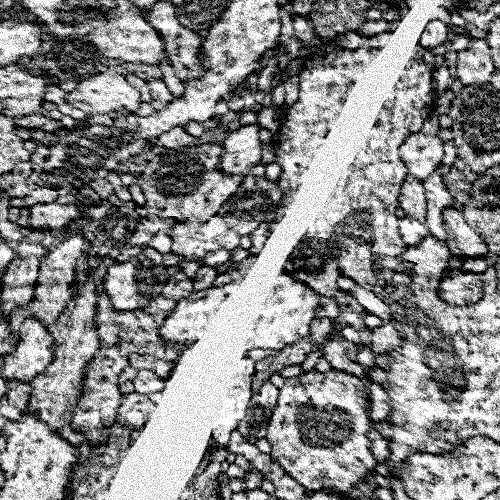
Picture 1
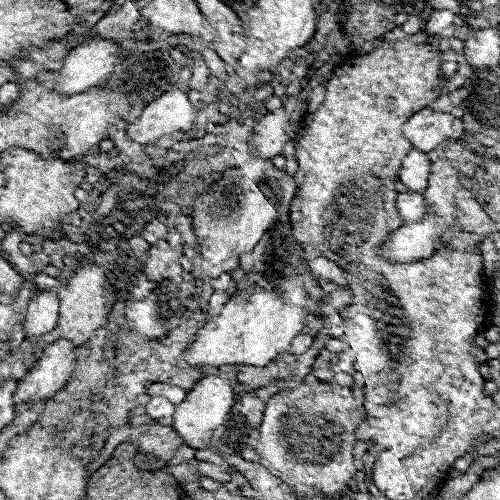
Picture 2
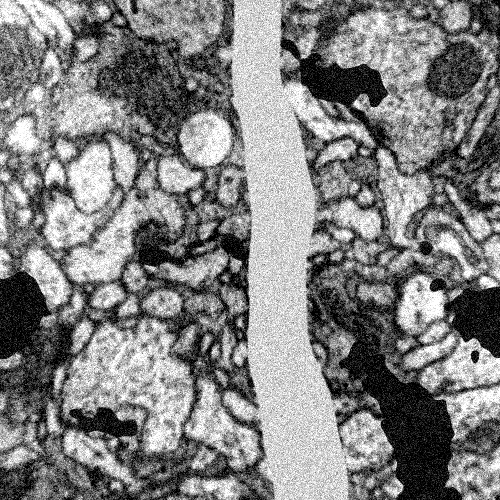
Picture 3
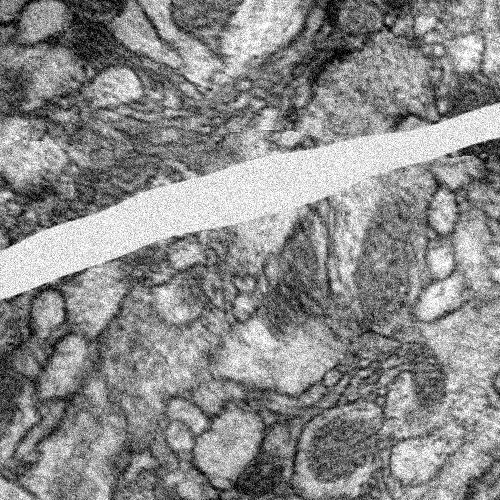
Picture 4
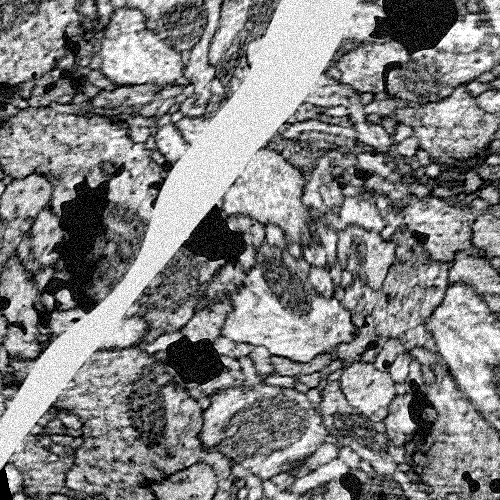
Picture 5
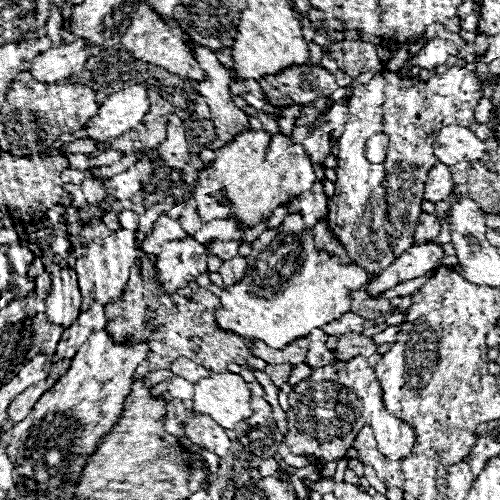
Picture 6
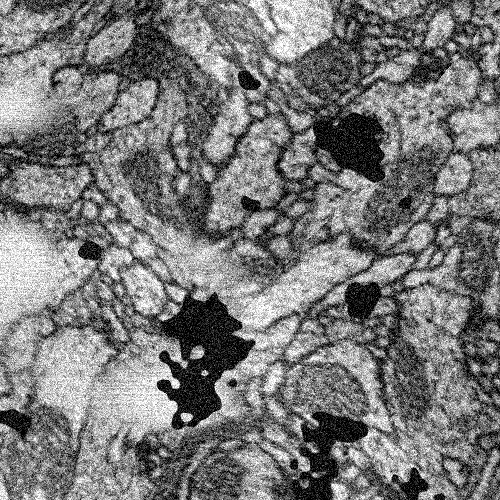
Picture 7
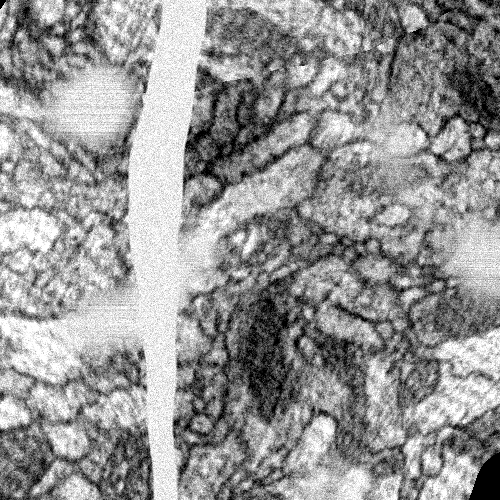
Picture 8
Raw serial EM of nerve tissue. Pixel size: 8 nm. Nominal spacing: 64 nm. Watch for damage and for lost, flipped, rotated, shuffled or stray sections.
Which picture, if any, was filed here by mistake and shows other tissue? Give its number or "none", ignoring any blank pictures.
3

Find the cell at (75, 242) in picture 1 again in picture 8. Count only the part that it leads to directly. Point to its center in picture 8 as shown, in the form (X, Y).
(133, 410)

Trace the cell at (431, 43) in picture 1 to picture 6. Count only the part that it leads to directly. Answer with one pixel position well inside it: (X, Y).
(432, 55)

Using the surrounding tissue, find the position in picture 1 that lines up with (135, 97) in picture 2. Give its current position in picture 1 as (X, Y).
(69, 72)

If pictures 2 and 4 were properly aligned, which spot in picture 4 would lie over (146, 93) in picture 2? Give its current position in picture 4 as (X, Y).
(94, 61)

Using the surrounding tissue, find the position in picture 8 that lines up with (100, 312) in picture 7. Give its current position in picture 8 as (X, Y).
(105, 355)

